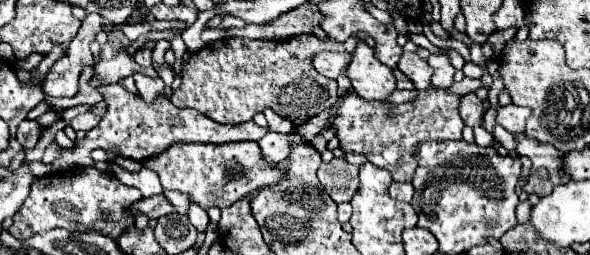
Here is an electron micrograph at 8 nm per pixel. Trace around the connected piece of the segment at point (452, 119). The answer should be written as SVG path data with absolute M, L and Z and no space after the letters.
M429 88L423 98L393 106L393 112L385 112L385 108L373 108L373 104L365 104L365 100L355 96L355 92L349 92L337 106L335 118L331 120L331 128L335 130L335 136L339 138L341 150L367 156L367 160L371 164L375 164L379 168L387 168L395 182L411 182L415 168L417 168L415 154L417 154L417 146L421 142L425 142L425 140L461 140L465 122L459 116L459 102L461 102L461 96L451 94L449 90Z

